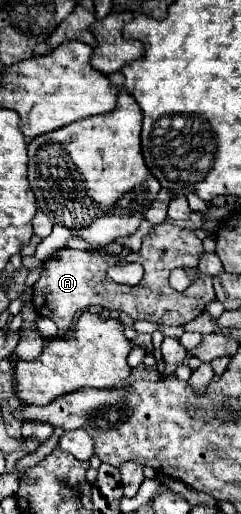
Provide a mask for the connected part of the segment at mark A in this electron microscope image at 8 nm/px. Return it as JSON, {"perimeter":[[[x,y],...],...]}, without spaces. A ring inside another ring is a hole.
{"perimeter":[[[158,224],[144,236],[142,248],[128,254],[128,262],[140,262],[144,266],[144,278],[138,286],[122,286],[108,278],[108,268],[118,264],[112,256],[92,256],[82,250],[62,248],[44,264],[44,272],[34,284],[32,302],[38,315],[49,317],[60,332],[66,332],[78,310],[88,306],[102,306],[106,310],[126,312],[134,322],[148,320],[162,326],[184,326],[202,314],[204,306],[214,300],[212,278],[200,274],[198,282],[192,282],[184,292],[174,290],[168,284],[168,274],[178,266],[196,266],[202,254],[202,242],[188,228],[178,228],[174,224]],[[56,308],[56,310],[54,310]],[[64,308],[64,310],[58,310]]]}

